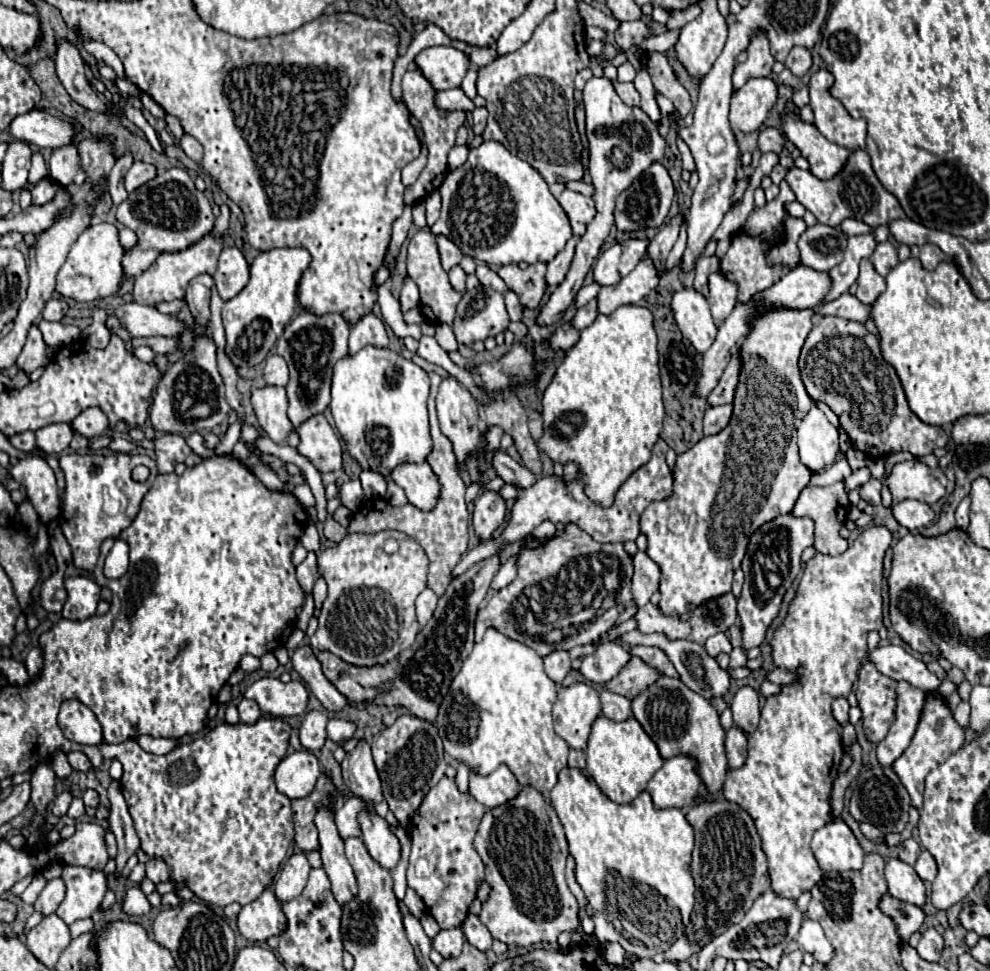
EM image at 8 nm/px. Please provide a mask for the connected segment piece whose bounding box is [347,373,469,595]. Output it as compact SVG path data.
M429 373L431 379L430 395L427 401L430 435L433 439L433 449L427 455L427 463L431 465L433 473L439 479L441 485L441 493L439 493L439 501L435 505L435 509L431 511L421 511L415 505L407 503L405 507L393 507L387 501L381 499L371 499L367 501L351 519L349 525L349 533L365 533L365 535L373 535L385 529L397 529L407 533L409 537L413 537L423 549L425 555L429 557L429 589L433 589L437 595L445 593L445 587L451 581L451 569L461 561L461 555L467 551L467 523L469 523L469 513L467 513L467 505L465 505L465 485L461 481L461 477L457 475L457 459L453 453L453 445L451 441L441 433L439 429L439 421L437 421L436 396L441 383L441 375L437 373Z

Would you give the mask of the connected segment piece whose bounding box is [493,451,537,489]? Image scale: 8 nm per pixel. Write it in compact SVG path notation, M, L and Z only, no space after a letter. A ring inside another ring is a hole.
M497 451L493 455L493 465L497 469L497 475L509 483L509 485L515 485L519 489L529 489L535 485L537 481L537 475L533 475L529 469L525 469L523 465L519 465L517 461L513 461L507 453L503 451Z

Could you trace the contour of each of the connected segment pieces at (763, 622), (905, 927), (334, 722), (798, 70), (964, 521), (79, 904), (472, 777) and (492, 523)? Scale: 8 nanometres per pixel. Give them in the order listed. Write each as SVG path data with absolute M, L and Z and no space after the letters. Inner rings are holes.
M787 513L767 521L749 537L747 551L741 561L745 583L741 597L737 601L743 649L759 647L765 641L769 625L779 615L783 595L793 585L793 579L801 569L801 555L809 545L813 545L813 531L815 531L813 519L795 517L793 513Z
M885 895L881 899L881 909L885 909L885 913L889 913L889 917L893 917L897 921L897 925L901 925L901 939L909 941L911 933L919 931L921 923L923 923L923 911L915 905L909 905L905 901L897 901L895 897Z
M333 717L327 723L327 737L331 741L335 741L335 743L343 743L343 741L351 739L355 735L355 731L357 731L357 725L353 721L349 721L349 719Z
M793 47L789 57L785 59L785 67L797 75L797 77L805 77L805 73L811 69L811 53L807 47Z
M965 497L965 499L959 503L959 507L955 509L955 523L957 523L959 529L966 530L969 527L970 504L970 497Z
M63 867L61 877L67 885L67 895L55 915L59 915L67 925L91 917L105 897L107 875L89 867Z
M499 765L489 775L479 775L475 769L469 771L469 793L487 809L511 801L519 793L519 789L521 785L507 765Z
M485 489L481 493L481 497L475 499L475 509L473 509L473 529L475 535L485 541L493 535L493 531L497 531L499 527L503 527L507 517L507 505L505 499L497 493L497 491L489 491Z

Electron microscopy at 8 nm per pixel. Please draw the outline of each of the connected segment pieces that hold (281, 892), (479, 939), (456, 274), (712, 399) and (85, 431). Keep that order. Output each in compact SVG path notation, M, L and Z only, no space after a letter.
M293 853L281 867L275 883L273 883L273 893L279 903L285 903L301 893L305 889L307 877L309 877L311 865L303 853Z
M467 915L467 919L465 919L465 923L463 923L461 929L463 929L467 941L469 941L473 947L477 947L477 949L481 949L481 951L487 951L487 949L491 947L493 937L491 937L489 929L485 929L485 925L479 921L479 917Z
M461 267L449 271L449 281L451 281L451 285L453 285L455 291L459 291L459 293L465 293L465 291L467 291L467 289L465 289L465 277L467 277L467 275L463 273Z
M735 353L729 361L729 365L723 371L723 377L719 379L717 387L711 391L707 397L709 405L723 405L723 403L733 403L737 385L739 385L739 373L741 373L741 353Z
M85 409L85 413L81 413L73 423L71 423L73 431L81 437L93 439L99 437L105 429L107 429L107 421L105 421L105 413L101 413L101 409Z

